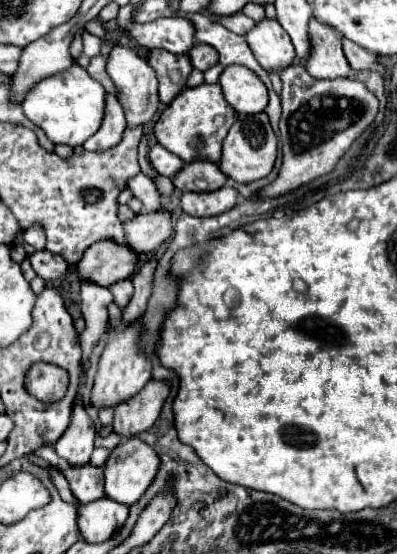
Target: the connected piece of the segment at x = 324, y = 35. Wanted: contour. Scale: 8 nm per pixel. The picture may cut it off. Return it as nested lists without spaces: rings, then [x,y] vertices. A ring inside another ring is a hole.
[[[314,16],[310,18],[310,38],[314,40],[314,56],[306,60],[306,70],[320,78],[348,76],[350,66],[342,52],[342,36],[336,28],[328,24],[318,24]]]

